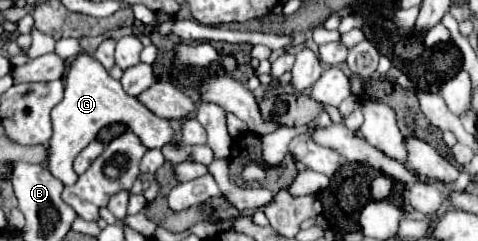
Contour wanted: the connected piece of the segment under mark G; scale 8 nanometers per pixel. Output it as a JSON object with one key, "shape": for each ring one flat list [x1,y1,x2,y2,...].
{"shape":[[78,54,72,60,72,64,64,76,64,82,66,82,64,100,52,110,54,134,46,146,46,150,48,150,46,168,64,186,72,186,78,180,78,174,72,168,74,158,98,136,100,128,110,126,114,122,126,124,134,134,138,134,138,138,142,140,142,144,146,148,160,148,166,142,178,142,168,120,158,118,144,104,140,104,134,96,126,94,122,84,118,80,114,80,106,72,106,68,98,60,94,60,92,56]]}

